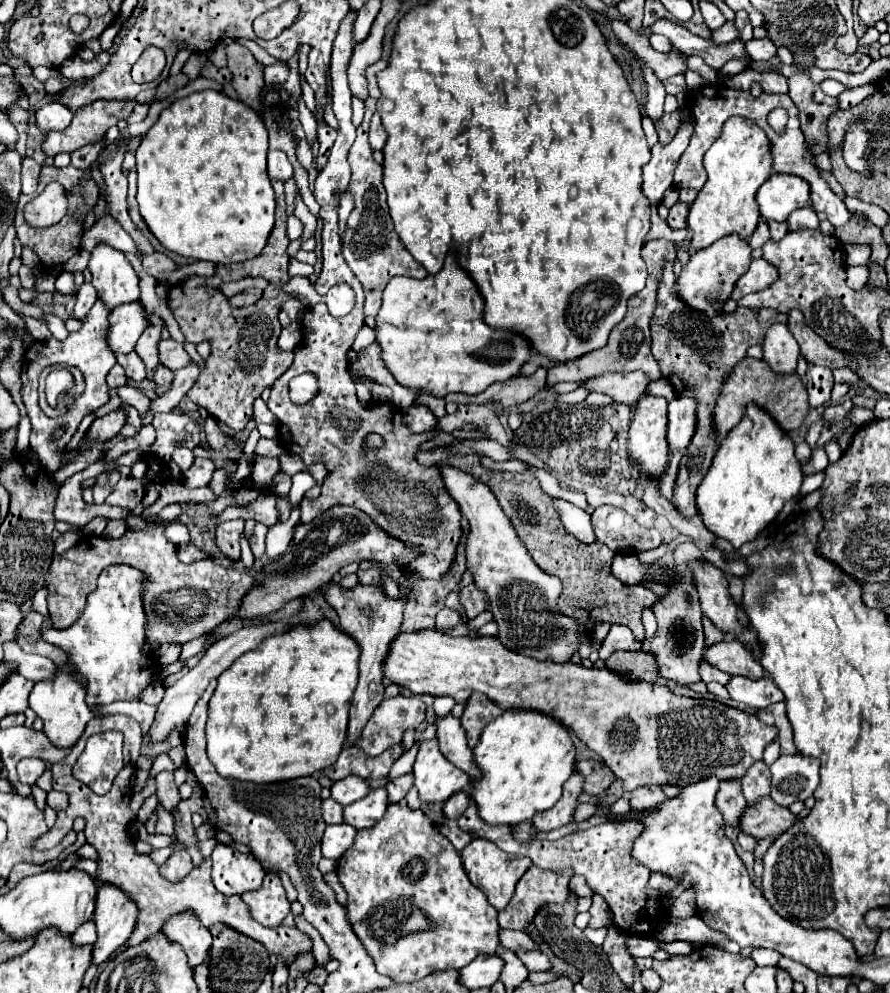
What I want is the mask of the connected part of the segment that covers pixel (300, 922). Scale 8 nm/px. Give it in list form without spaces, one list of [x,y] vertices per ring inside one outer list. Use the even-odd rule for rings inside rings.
[[[302,915],[294,917],[296,927],[307,934],[310,939],[312,940],[313,947],[312,952],[316,959],[316,963],[319,966],[323,966],[327,964],[330,960],[332,960],[329,949],[322,939],[319,932],[310,924],[308,923]]]

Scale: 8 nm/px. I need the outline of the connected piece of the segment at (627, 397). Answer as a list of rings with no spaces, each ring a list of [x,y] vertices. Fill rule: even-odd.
[[[643,371],[633,373],[615,373],[615,375],[599,375],[585,381],[585,387],[591,391],[599,391],[605,395],[611,395],[615,403],[627,403],[631,407],[637,407],[639,399],[645,397],[649,377]]]

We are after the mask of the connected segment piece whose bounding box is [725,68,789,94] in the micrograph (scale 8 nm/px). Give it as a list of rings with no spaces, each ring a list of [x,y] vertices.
[[[746,69],[735,75],[732,79],[726,81],[726,85],[737,91],[742,90],[740,80],[752,80],[752,82],[761,83],[763,91],[767,94],[784,94],[788,93],[788,83],[785,77],[777,75],[777,73],[760,73],[752,69]]]

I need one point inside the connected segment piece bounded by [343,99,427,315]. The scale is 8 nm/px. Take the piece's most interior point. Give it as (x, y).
(373, 251)

